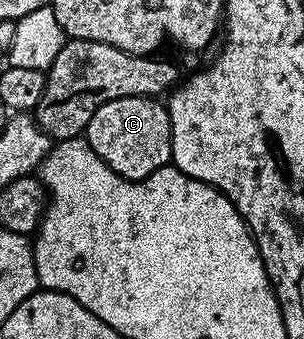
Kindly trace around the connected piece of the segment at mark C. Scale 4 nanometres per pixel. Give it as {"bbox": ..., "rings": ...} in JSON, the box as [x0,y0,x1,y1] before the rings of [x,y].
{"bbox":[83,98,173,182],"rings":[[[116,98],[103,104],[103,108],[91,116],[83,135],[93,149],[92,157],[132,182],[170,165],[173,157],[171,120],[168,109],[159,103],[157,98]]]}

